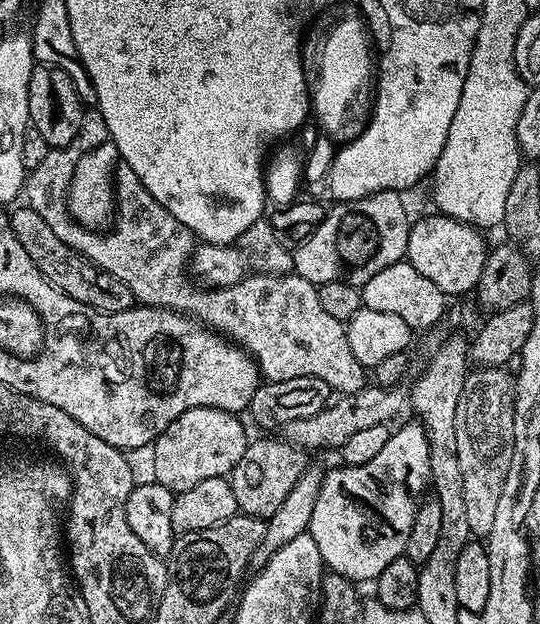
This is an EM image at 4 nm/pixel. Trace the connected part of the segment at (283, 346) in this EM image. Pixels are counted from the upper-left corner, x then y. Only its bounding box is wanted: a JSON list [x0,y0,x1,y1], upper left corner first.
[25,169,369,394]

